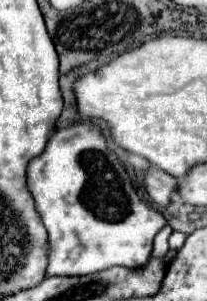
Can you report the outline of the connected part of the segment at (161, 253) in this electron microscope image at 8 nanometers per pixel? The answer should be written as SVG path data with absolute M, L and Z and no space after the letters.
M165 225L165 227L157 233L151 253L153 257L165 257L165 255L167 255L167 251L169 251L169 247L167 247L167 239L169 239L169 235L171 235L171 227L169 227L169 225Z

